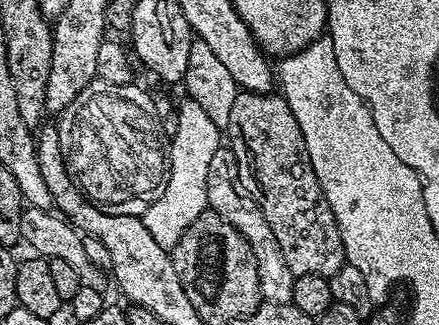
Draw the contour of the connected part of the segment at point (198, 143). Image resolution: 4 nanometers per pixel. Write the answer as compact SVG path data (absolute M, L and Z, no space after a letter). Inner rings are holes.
M185 100L185 103L178 105L175 110L178 118L178 131L172 136L167 146L167 177L165 188L161 191L159 200L151 204L143 215L144 222L151 237L159 244L160 248L172 251L175 244L179 244L179 236L195 224L200 214L206 213L209 201L207 200L207 168L211 164L211 156L215 156L217 150L223 146L223 130L217 127L210 116L203 112L203 108L192 100Z

